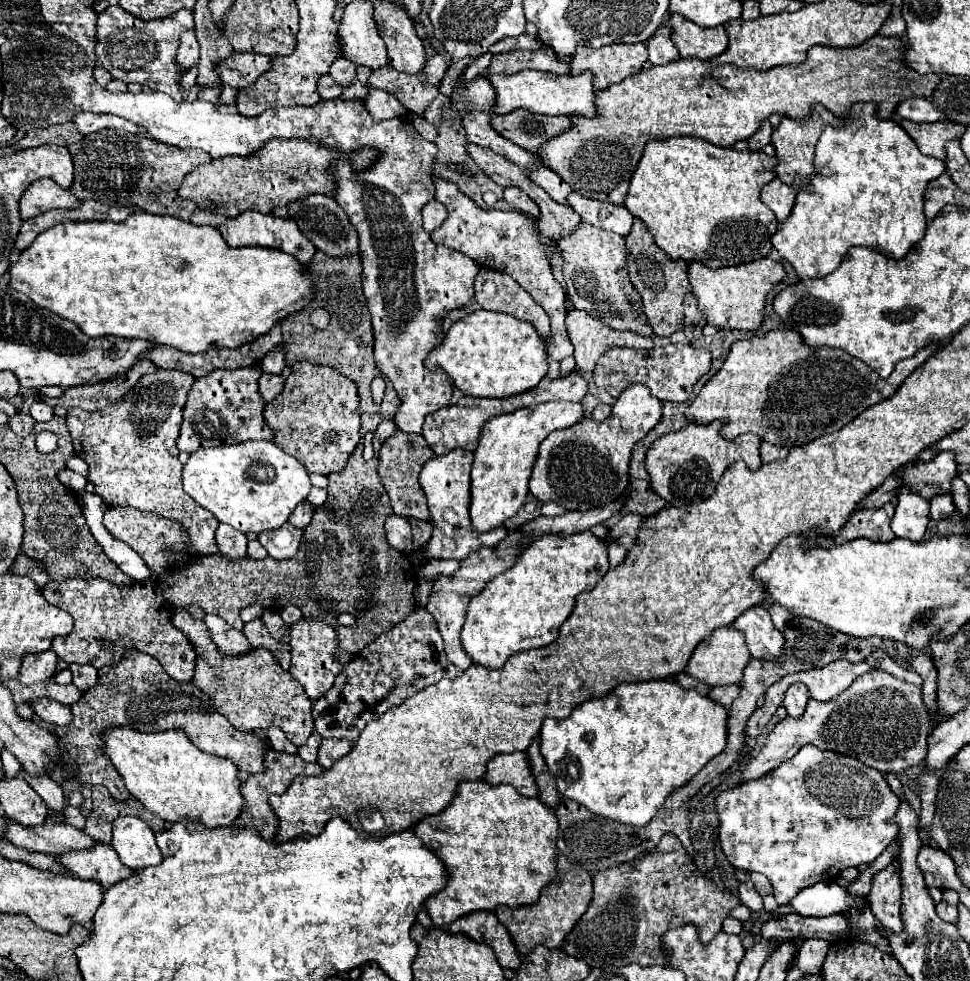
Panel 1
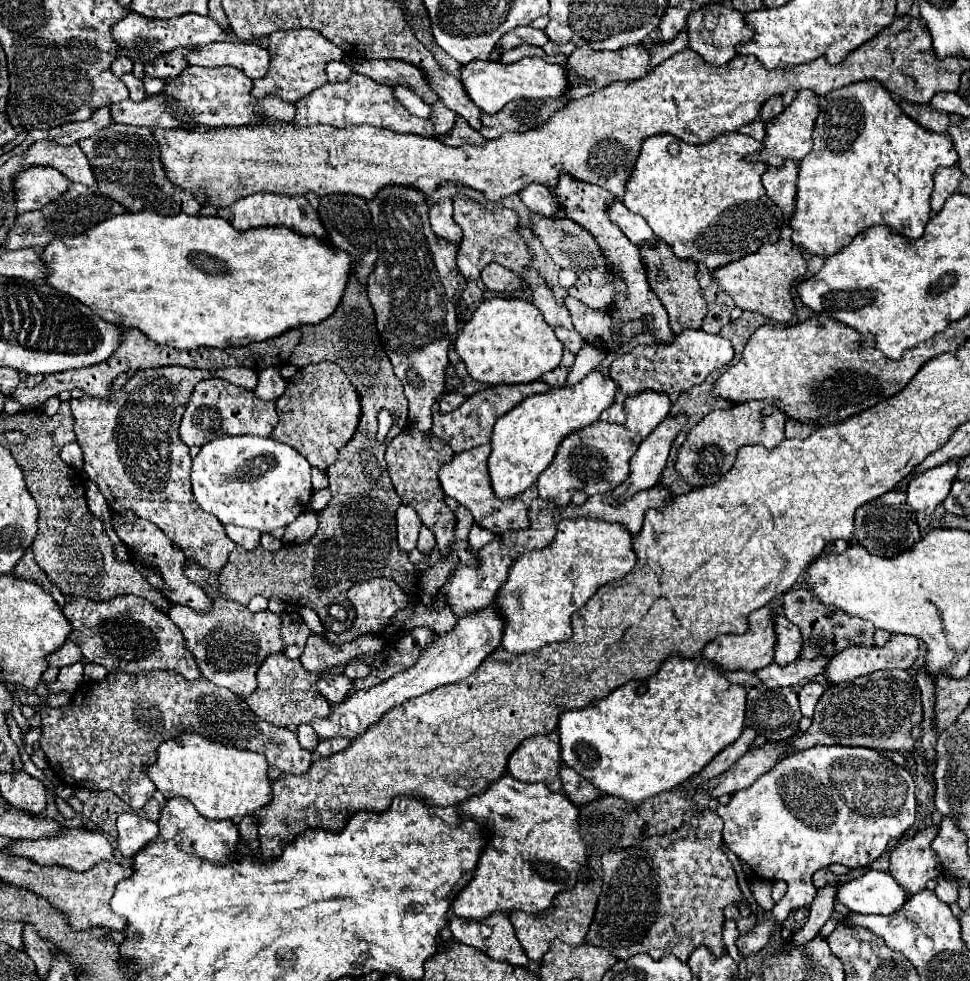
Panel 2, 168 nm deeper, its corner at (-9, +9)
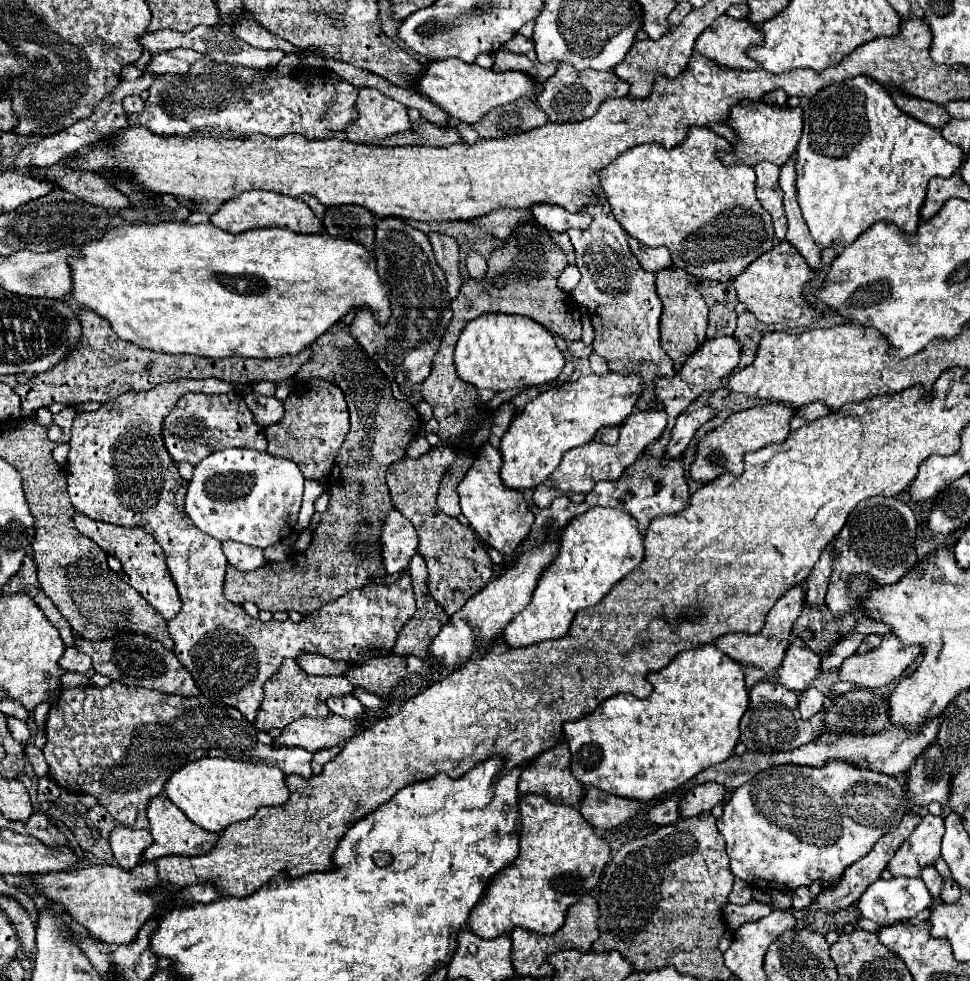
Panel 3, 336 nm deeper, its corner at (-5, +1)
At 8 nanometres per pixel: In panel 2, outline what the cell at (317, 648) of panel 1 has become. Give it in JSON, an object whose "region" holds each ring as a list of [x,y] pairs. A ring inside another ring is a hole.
{"region":[[[325,672],[319,678],[317,688],[329,702],[343,702],[347,698],[347,694],[351,692],[351,678],[347,678],[343,672],[339,672],[339,674]]]}

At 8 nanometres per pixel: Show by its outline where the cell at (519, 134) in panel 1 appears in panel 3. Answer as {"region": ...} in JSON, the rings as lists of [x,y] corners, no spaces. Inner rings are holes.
{"region":[[[519,98],[511,104],[493,108],[475,124],[459,122],[455,128],[465,144],[473,144],[479,138],[517,136],[543,124],[547,124],[547,116],[537,108],[537,104],[531,98]]]}

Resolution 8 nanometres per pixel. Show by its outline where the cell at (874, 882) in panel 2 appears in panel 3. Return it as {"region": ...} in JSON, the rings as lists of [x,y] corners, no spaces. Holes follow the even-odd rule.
{"region":[[[893,878],[873,882],[859,898],[857,906],[863,918],[879,924],[895,924],[917,916],[933,902],[931,892],[921,878]]]}

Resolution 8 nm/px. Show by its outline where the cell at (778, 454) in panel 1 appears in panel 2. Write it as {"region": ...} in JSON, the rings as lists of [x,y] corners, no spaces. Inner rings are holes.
{"region":[[[791,418],[785,422],[785,438],[801,438],[801,440],[805,440],[811,432],[813,432],[813,426],[809,426],[809,424],[801,424],[801,422],[791,420]]]}

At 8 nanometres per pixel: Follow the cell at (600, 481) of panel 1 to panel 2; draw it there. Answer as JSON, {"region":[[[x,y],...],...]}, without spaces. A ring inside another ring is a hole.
{"region":[[[643,390],[637,396],[629,396],[623,406],[627,412],[627,422],[623,426],[611,422],[595,422],[587,428],[581,428],[579,432],[571,432],[569,436],[565,436],[565,440],[561,440],[557,456],[537,480],[539,496],[543,500],[551,500],[555,504],[561,504],[563,508],[571,504],[571,496],[577,490],[585,492],[587,496],[609,494],[629,478],[631,456],[637,452],[641,440],[645,440],[667,418],[671,400],[667,398],[667,394]]]}

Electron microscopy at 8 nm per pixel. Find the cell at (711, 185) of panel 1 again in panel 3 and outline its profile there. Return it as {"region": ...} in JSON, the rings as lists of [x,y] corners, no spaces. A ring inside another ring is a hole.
{"region":[[[691,126],[683,144],[670,150],[659,144],[641,144],[623,152],[615,162],[597,172],[605,198],[629,236],[645,246],[667,246],[673,266],[691,276],[715,282],[735,280],[753,260],[773,248],[771,216],[755,196],[755,170],[747,164],[723,166],[717,152],[729,152],[731,144],[707,126]]]}

